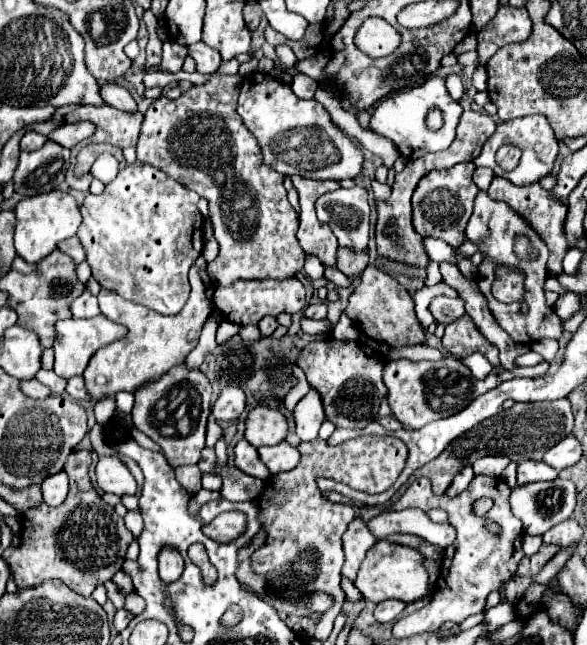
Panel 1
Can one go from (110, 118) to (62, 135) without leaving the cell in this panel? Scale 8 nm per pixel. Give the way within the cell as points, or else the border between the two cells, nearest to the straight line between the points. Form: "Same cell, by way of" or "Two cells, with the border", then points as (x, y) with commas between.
Two cells, with the border (64, 124), (75, 123), (78, 119), (90, 121), (90, 123), (93, 123), (93, 126), (96, 126), (96, 130), (88, 138)

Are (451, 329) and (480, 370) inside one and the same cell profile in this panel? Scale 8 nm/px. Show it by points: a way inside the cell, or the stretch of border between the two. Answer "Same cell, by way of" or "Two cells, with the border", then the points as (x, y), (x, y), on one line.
Two cells, with the border (460, 360), (462, 359), (462, 357), (470, 355), (470, 353), (478, 352), (481, 353), (486, 359), (488, 359), (488, 361), (492, 364), (493, 370)

